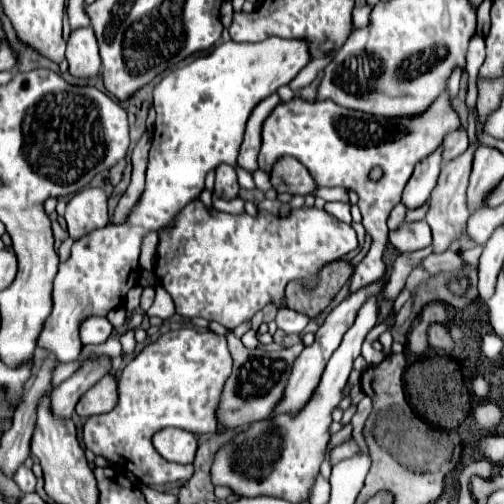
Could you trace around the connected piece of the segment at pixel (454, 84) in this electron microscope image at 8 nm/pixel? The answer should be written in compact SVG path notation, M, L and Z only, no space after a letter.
M456 68L452 72L452 74L448 80L447 90L448 90L448 93L450 95L451 101L459 92L461 76L462 76L462 71L458 68Z

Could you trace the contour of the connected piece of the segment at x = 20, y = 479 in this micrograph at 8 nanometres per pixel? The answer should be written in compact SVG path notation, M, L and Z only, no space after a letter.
M20 467L14 479L16 479L16 485L20 487L20 491L22 491L24 495L26 495L26 493L34 493L34 489L36 489L36 477L34 477L32 469Z

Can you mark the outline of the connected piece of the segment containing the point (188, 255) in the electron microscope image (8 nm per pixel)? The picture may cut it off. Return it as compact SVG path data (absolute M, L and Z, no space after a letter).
M194 201L190 205L186 205L178 215L176 215L176 225L174 229L168 233L160 233L160 243L158 243L158 253L156 253L156 265L154 265L154 273L158 275L162 287L170 293L170 297L174 299L174 305L176 305L176 313L180 313L182 317L204 317L208 321L218 321L222 323L224 327L228 329L234 329L236 325L240 325L242 321L254 317L254 313L258 313L266 303L276 303L276 307L280 305L282 301L282 295L284 295L284 287L288 281L292 279L300 279L304 283L304 287L314 287L316 285L316 273L326 265L326 263L332 263L336 259L340 259L342 255L354 251L358 247L358 241L356 241L356 231L346 225L346 223L340 223L338 219L334 219L332 215L328 215L324 209L316 209L316 207L302 207L302 209L294 209L292 215L288 215L286 219L282 217L272 217L268 213L260 213L258 219L250 217L248 213L244 215L230 215L230 213L220 213L220 211L214 211L214 213L208 213L202 205L202 201Z

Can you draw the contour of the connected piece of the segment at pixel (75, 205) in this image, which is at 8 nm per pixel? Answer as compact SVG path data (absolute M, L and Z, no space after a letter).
M88 187L76 193L66 207L66 223L74 241L92 233L94 229L106 227L110 223L106 193L98 187Z

